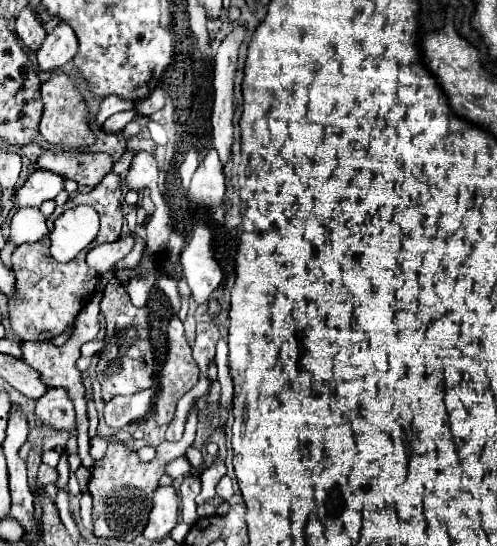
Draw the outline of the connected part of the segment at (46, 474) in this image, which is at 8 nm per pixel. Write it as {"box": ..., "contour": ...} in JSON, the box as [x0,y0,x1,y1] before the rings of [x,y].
{"box":[38,464,58,484],"contour":[[[40,464],[40,470],[38,470],[38,484],[56,484],[58,482],[58,470],[52,468],[52,466],[46,466],[46,464]]]}

